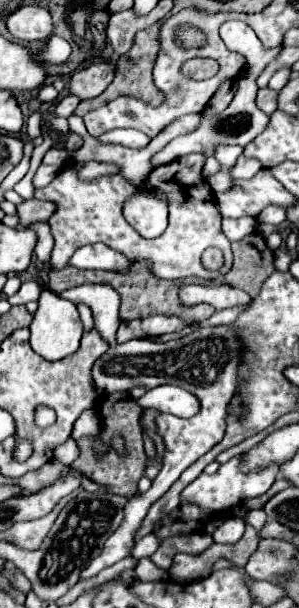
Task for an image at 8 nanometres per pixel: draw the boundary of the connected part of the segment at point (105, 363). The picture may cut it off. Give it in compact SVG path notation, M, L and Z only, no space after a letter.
M215 326L215 328L197 330L181 340L171 340L171 342L151 342L147 338L135 338L125 344L117 344L115 348L109 348L109 352L105 352L105 356L99 356L99 360L93 364L91 376L99 394L129 392L135 386L151 390L161 384L173 384L199 396L201 412L187 420L175 418L171 414L159 415L157 428L165 440L163 468L153 480L153 486L145 494L137 494L129 498L129 502L125 504L125 516L121 526L107 538L103 552L81 572L81 578L91 578L103 568L129 556L135 546L135 534L141 528L141 522L147 516L151 504L157 502L171 488L171 484L179 478L179 474L187 466L191 466L197 458L209 452L223 438L227 426L225 424L227 404L237 390L237 366L239 366L241 352L243 348L237 338L237 332L231 326Z

